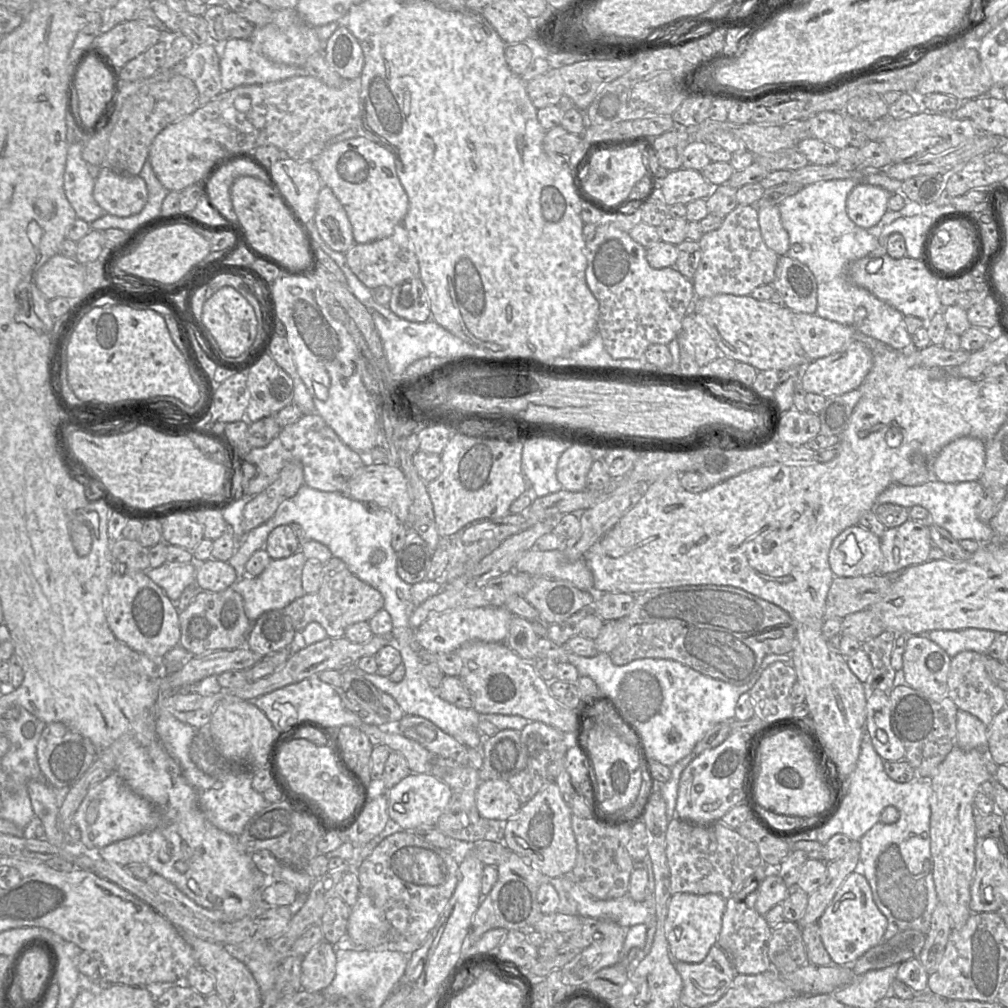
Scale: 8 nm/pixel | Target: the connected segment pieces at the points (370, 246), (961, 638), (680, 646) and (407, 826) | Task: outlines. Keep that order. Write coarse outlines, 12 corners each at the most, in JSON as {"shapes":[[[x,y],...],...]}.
{"shapes":[[[403,224],[386,238],[354,243],[351,271],[371,290],[419,277]],[[985,629],[933,630],[926,635],[953,658],[985,654],[997,633]],[[734,586],[635,595],[615,665],[676,660],[733,685],[796,623]],[[411,772],[385,792],[389,818],[403,830],[436,825],[448,784]]]}

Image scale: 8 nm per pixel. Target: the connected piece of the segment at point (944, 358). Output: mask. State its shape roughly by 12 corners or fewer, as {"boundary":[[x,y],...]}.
{"boundary":[[942,345],[907,351],[907,364],[922,367],[954,367],[971,352]]}

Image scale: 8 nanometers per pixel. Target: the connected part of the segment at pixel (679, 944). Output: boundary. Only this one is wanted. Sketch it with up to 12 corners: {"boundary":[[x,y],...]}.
{"boundary":[[671,895],[674,960],[700,963],[716,944],[726,899]]}

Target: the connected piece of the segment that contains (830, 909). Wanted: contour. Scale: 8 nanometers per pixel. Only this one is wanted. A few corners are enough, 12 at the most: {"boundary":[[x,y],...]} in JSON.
{"boundary":[[860,868],[818,920],[835,965],[882,942],[887,918]]}

